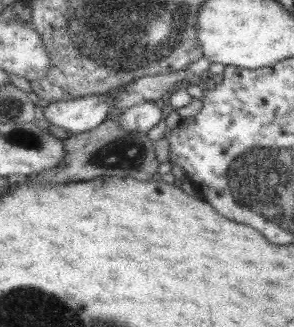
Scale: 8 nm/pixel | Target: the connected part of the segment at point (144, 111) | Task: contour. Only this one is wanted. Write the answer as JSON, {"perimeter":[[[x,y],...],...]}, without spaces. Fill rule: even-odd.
{"perimeter":[[[144,100],[138,105],[132,105],[118,112],[118,127],[124,131],[147,133],[158,122],[164,119],[166,110],[161,110],[153,101]]]}

